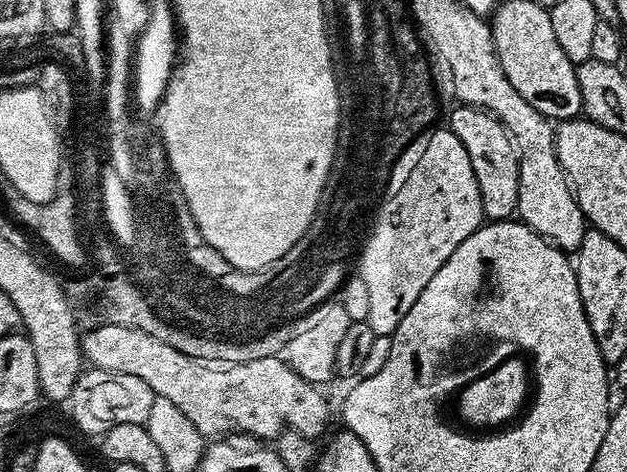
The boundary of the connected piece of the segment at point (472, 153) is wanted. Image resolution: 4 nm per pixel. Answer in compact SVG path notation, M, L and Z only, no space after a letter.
M464 103L456 107L458 109L447 121L447 128L455 135L455 139L459 139L459 143L463 143L471 159L485 217L493 223L512 218L517 212L519 199L519 167L512 137L505 130L505 126L484 109Z

